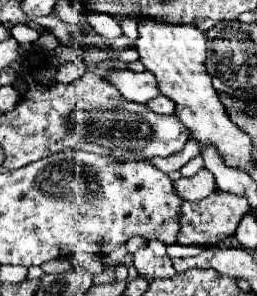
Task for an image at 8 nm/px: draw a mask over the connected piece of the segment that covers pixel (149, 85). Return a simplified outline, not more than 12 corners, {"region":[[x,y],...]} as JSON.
{"region":[[112,69],[104,79],[134,103],[148,103],[160,95],[148,71]]}

